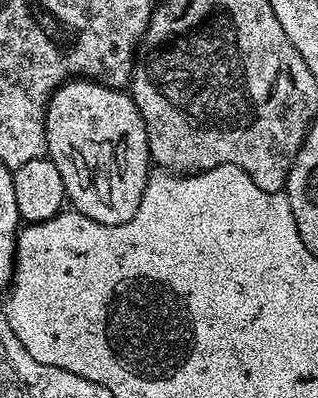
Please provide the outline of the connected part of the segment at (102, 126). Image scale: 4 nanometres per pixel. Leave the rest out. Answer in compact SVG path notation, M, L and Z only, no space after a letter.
M72 78L47 103L45 133L47 155L61 173L74 210L105 225L121 225L137 213L147 188L151 154L145 121L126 90Z

